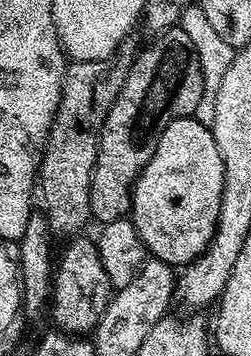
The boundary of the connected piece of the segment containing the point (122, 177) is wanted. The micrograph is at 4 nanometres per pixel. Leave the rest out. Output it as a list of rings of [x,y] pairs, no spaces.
[[[179,26],[170,28],[160,37],[151,39],[151,44],[141,49],[134,57],[128,78],[106,115],[102,131],[98,134],[98,157],[94,163],[90,187],[90,215],[95,221],[107,224],[123,219],[130,210],[130,197],[134,184],[142,173],[142,167],[152,158],[162,131],[176,118],[193,116],[197,103],[203,100],[205,84],[202,81],[200,62],[192,41]]]

